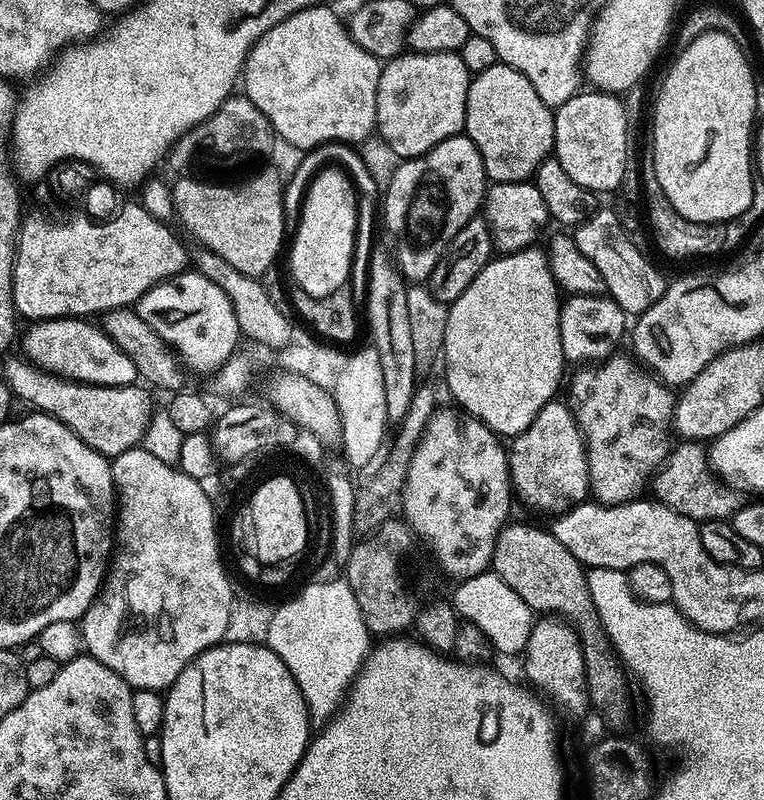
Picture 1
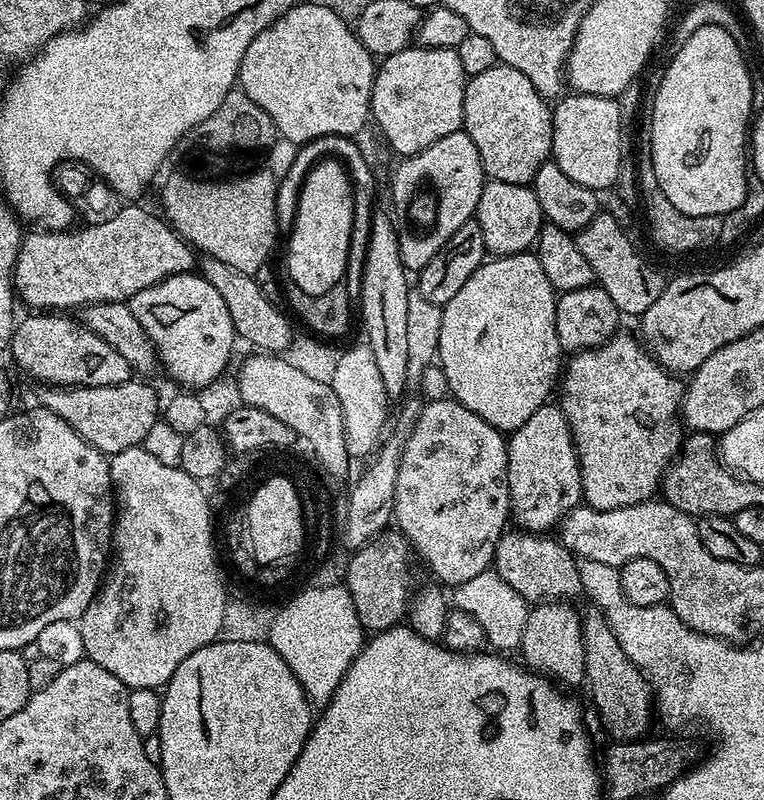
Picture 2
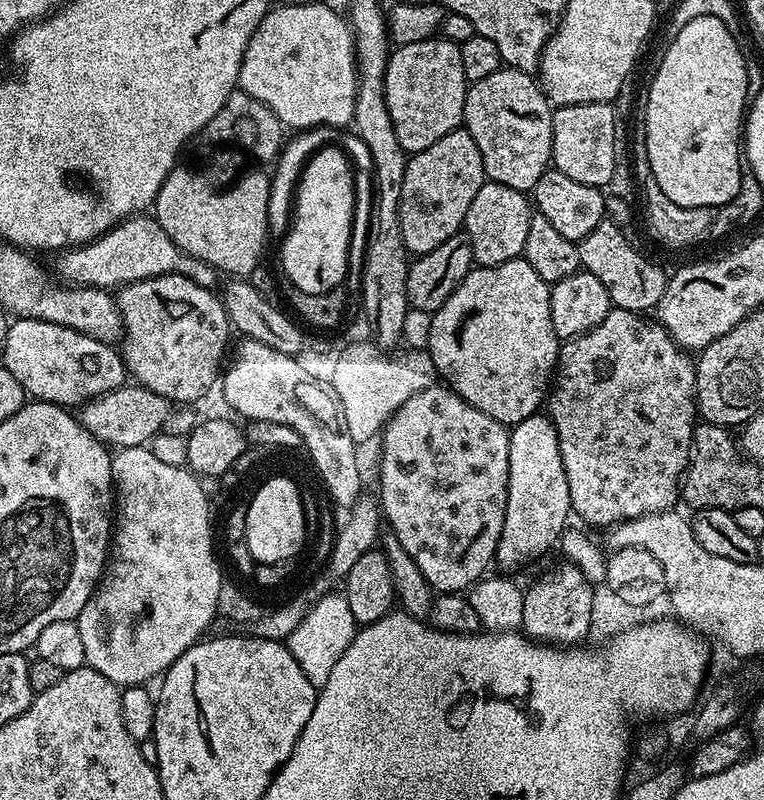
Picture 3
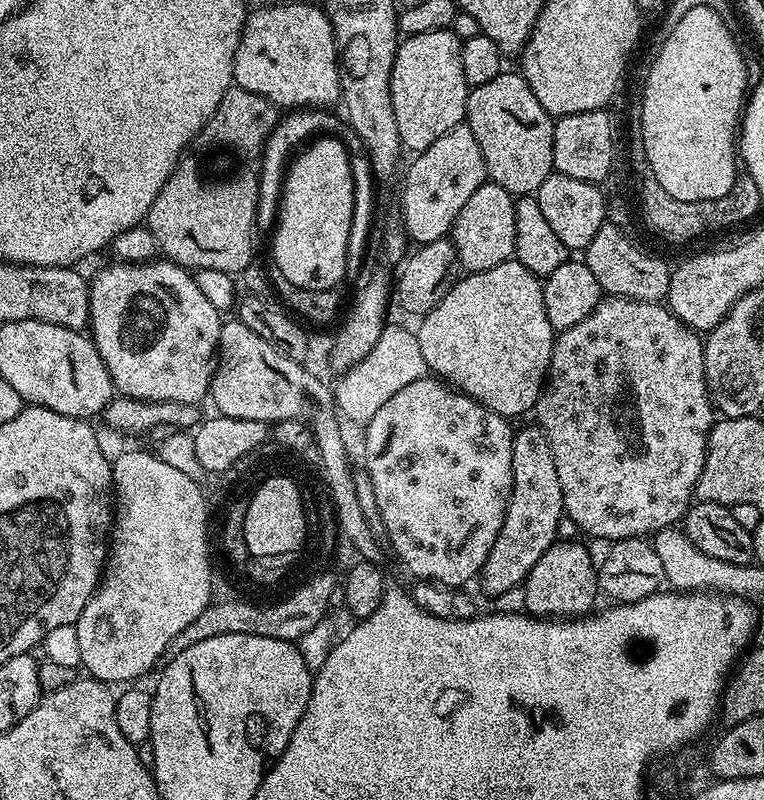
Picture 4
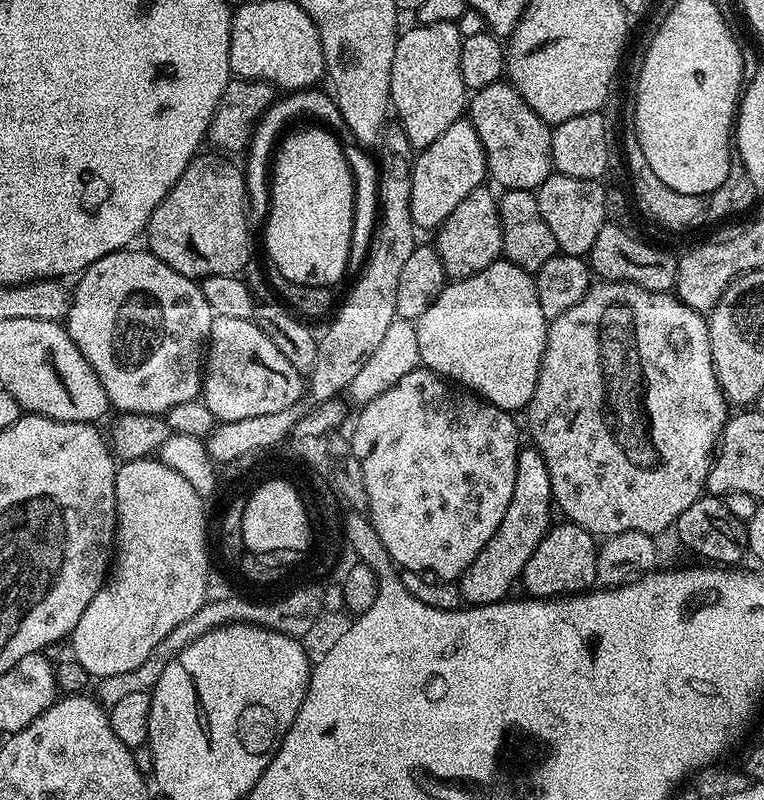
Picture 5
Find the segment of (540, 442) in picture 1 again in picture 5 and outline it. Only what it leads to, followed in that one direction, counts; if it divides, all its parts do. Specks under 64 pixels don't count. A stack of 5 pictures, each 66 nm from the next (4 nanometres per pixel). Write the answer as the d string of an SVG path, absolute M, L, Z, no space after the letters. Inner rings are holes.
M534 446L521 447L516 455L516 477L514 478L514 498L510 498L510 506L506 506L506 518L502 518L502 526L482 546L478 558L470 562L470 566L461 574L458 581L460 599L465 605L497 604L505 599L512 587L524 575L526 562L530 562L530 554L538 550L538 542L548 533L554 523L554 501L550 474L546 470L546 462L542 454Z

